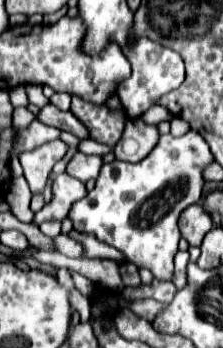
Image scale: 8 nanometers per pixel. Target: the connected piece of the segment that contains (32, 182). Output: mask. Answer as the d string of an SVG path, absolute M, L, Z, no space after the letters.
M49 141L33 151L25 151L21 159L23 175L31 187L31 191L43 191L47 183L47 175L51 173L53 165L67 155L69 147L63 141Z

